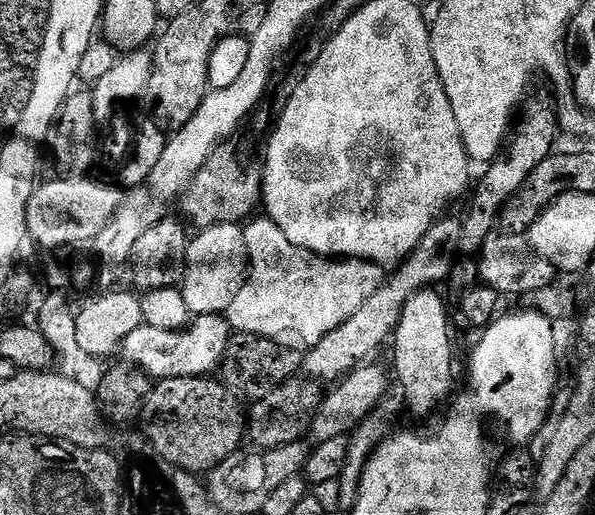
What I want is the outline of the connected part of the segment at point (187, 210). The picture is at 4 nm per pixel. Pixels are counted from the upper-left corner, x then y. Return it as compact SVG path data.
M250 164L249 177L251 179L243 179L239 169L235 169L235 165L223 169L209 169L203 166L180 196L181 209L199 229L242 224L255 213L253 211L256 207L258 209L262 202L262 168L258 164Z

